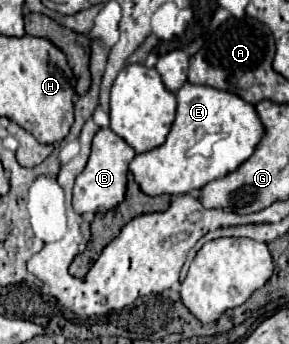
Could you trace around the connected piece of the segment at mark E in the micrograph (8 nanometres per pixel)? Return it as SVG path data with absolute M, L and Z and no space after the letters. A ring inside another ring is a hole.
M186 83L176 93L176 99L178 99L176 121L174 121L164 145L156 147L148 153L136 155L134 161L130 163L134 181L140 185L140 189L146 195L152 195L152 197L164 195L164 193L184 195L190 191L198 191L206 183L232 173L246 159L250 159L250 155L258 147L260 139L264 137L264 125L258 119L256 109L234 93L220 91L220 89L206 87L206 85ZM208 133L226 133L228 137L222 139L218 143L218 147L214 147L214 155L210 159L204 159L200 155L186 157L186 151Z

